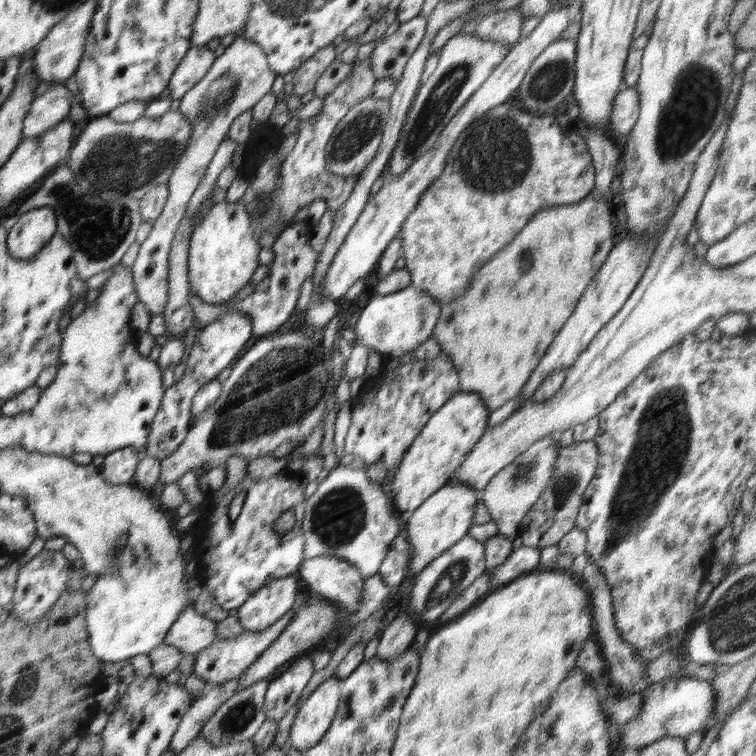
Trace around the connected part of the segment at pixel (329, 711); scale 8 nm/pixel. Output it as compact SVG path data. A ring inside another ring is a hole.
M336 676L324 680L299 706L289 732L292 748L303 752L324 738L339 707L339 682Z

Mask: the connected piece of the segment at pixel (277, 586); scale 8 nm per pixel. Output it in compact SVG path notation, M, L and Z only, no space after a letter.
M297 577L274 578L238 608L240 626L248 632L261 632L271 628L296 601Z

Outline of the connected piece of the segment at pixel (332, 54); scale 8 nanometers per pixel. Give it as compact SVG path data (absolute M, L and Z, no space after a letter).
M332 44L317 50L306 62L302 63L302 66L294 71L294 89L292 90L294 96L302 97L314 90L316 82L324 70L338 57L334 48L335 46Z

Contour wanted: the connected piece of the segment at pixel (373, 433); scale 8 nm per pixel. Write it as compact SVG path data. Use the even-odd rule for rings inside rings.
M440 354L424 360L407 359L392 371L383 371L378 392L353 400L351 423L345 437L344 454L352 454L353 464L367 468L382 461L388 470L400 466L408 447L428 419L459 390L459 374L450 357Z

